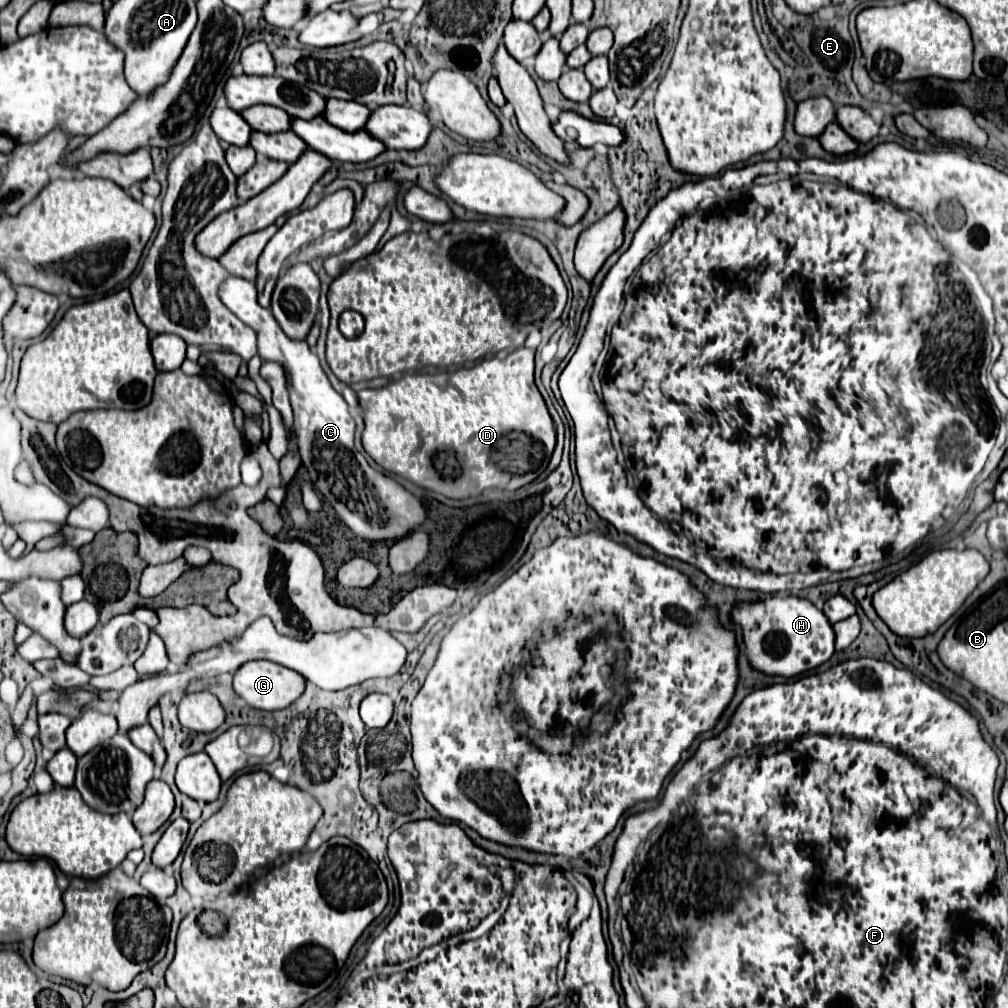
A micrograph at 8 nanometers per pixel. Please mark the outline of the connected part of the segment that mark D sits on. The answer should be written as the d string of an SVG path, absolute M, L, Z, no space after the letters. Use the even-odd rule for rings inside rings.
M524 348L524 350L514 350L504 358L490 358L482 360L480 364L472 368L458 368L454 372L440 372L440 374L404 374L400 380L390 382L382 388L376 390L358 390L358 404L364 414L364 432L362 432L362 446L370 454L370 458L382 466L386 472L392 472L396 476L402 476L410 480L412 484L438 492L446 498L470 498L470 496L480 496L486 488L504 488L504 490L518 490L530 482L534 482L548 466L550 456L556 446L556 428L554 420L546 408L546 402L542 394L538 392L534 384L534 350Z

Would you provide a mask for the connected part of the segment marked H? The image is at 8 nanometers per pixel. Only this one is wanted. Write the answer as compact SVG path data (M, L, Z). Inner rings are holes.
M770 596L756 602L742 602L732 608L730 618L742 630L748 664L762 674L792 678L818 668L834 654L832 624L824 612L806 598Z

